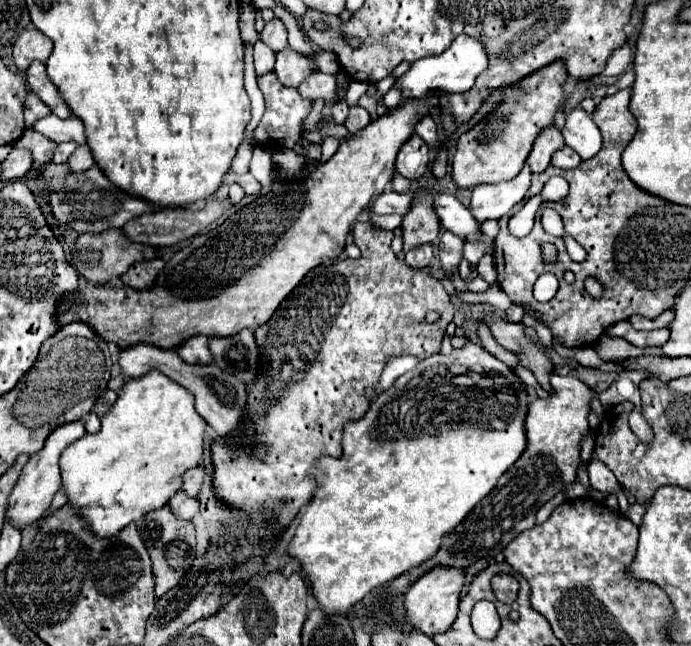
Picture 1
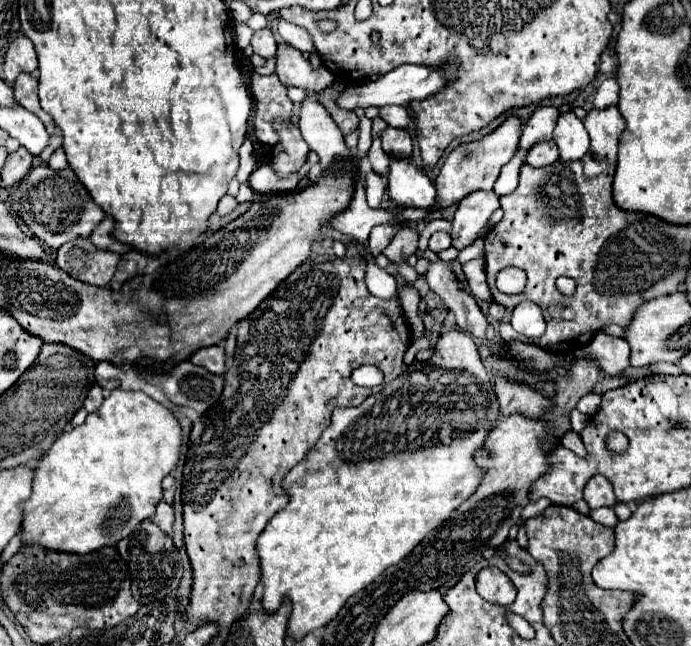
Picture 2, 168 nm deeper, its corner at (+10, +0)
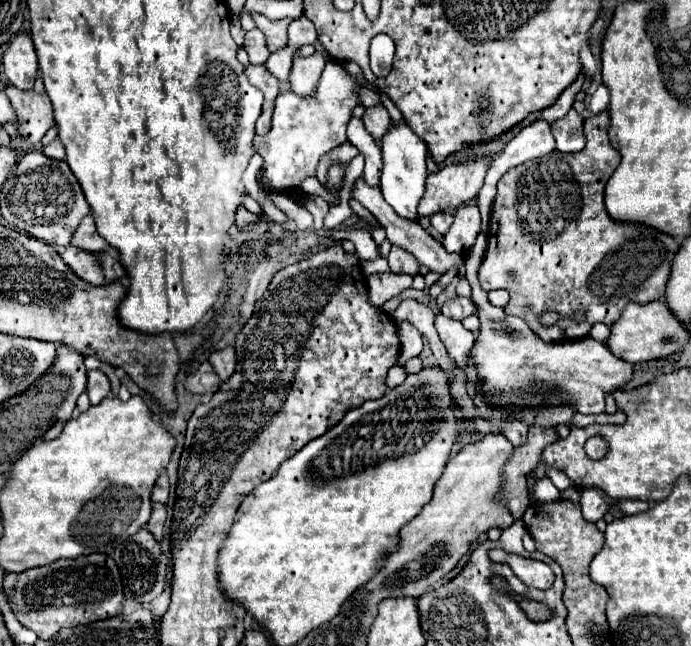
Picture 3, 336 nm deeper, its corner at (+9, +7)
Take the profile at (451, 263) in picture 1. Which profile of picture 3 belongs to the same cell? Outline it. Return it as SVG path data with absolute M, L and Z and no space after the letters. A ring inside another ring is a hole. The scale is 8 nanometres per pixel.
M437 212L437 214L431 216L431 226L439 234L445 234L449 230L451 222L453 222L453 214L449 214L449 212Z

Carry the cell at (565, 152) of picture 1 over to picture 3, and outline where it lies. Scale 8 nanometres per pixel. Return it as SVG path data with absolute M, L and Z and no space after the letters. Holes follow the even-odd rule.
M535 120L533 124L521 128L521 132L505 146L503 152L499 152L493 158L493 164L485 176L485 186L481 188L477 200L481 208L481 231L489 232L491 222L491 206L495 200L495 186L499 178L513 166L519 166L527 160L541 158L555 150L555 140L551 134L551 126L545 120Z

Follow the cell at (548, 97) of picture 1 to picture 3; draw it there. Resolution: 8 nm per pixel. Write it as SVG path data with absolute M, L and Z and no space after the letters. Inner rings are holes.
M485 154L485 156L469 158L465 162L453 162L449 166L439 168L437 172L431 172L427 178L427 192L421 198L419 208L417 208L419 216L431 216L433 212L439 212L439 210L455 210L455 208L463 206L465 202L473 200L483 186L483 178L485 178L491 162L493 162L493 156Z

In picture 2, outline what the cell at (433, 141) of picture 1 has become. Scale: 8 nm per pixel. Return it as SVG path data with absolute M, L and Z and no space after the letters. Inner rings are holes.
M384 105L384 107L380 107L378 117L384 119L390 127L400 127L400 129L406 129L408 123L412 121L408 111L404 107L398 107L398 105Z

